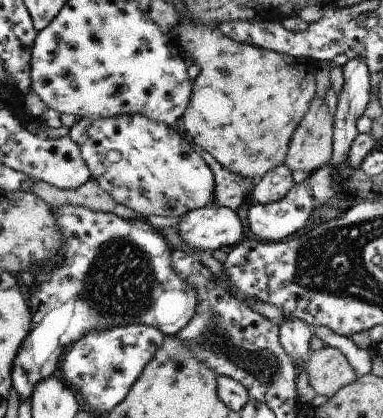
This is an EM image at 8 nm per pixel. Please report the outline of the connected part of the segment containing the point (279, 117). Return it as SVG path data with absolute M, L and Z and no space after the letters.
M182 18L173 33L186 60L200 68L200 74L194 80L189 110L181 117L186 135L191 136L194 143L214 156L222 168L258 183L274 168L285 164L293 132L304 120L312 100L316 98L316 73L320 67L318 61L293 58L288 54L237 42L226 36L220 25L208 26L200 20L190 18Z

